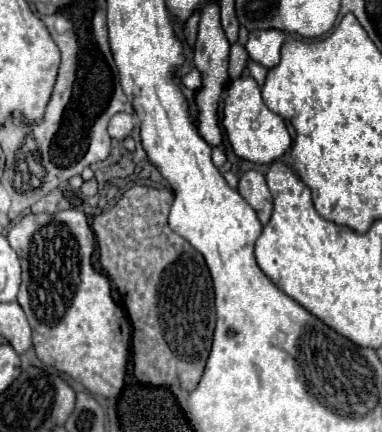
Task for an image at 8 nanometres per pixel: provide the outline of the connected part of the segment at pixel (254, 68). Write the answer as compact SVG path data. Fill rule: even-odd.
M248 62L248 68L250 68L250 74L252 74L252 78L258 82L258 86L262 86L264 84L264 80L266 80L266 74L268 74L268 68L264 68L262 64L256 64L256 62Z

